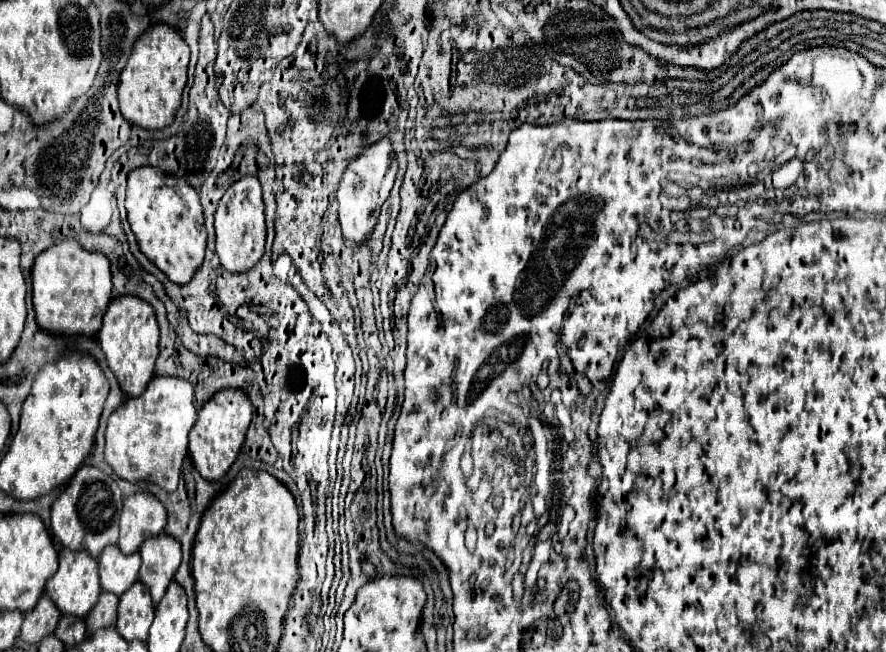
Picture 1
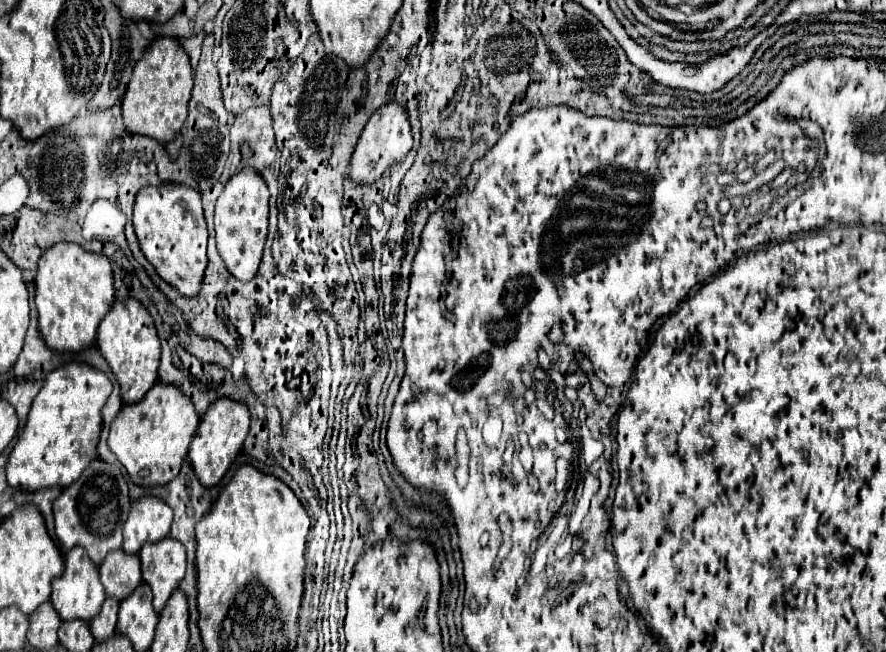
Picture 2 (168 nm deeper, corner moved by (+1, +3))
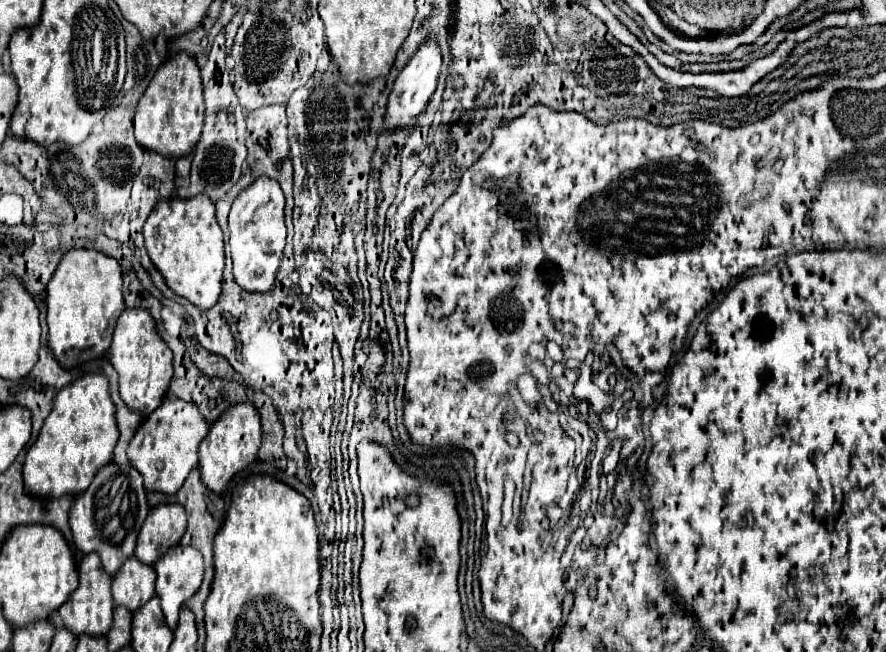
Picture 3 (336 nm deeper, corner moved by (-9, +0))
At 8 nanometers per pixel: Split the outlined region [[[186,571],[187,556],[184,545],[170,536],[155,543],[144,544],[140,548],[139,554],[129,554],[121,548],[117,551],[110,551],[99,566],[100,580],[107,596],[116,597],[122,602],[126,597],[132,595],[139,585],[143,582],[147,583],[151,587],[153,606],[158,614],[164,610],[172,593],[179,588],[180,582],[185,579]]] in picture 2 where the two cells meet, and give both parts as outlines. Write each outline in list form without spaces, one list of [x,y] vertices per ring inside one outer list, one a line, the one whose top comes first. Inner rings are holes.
[[[168,536],[161,541],[144,544],[139,556],[143,582],[151,587],[153,606],[159,614],[185,579],[187,556],[184,545]]]
[[[121,548],[105,555],[99,575],[107,596],[122,602],[143,583],[139,554],[129,554]]]

